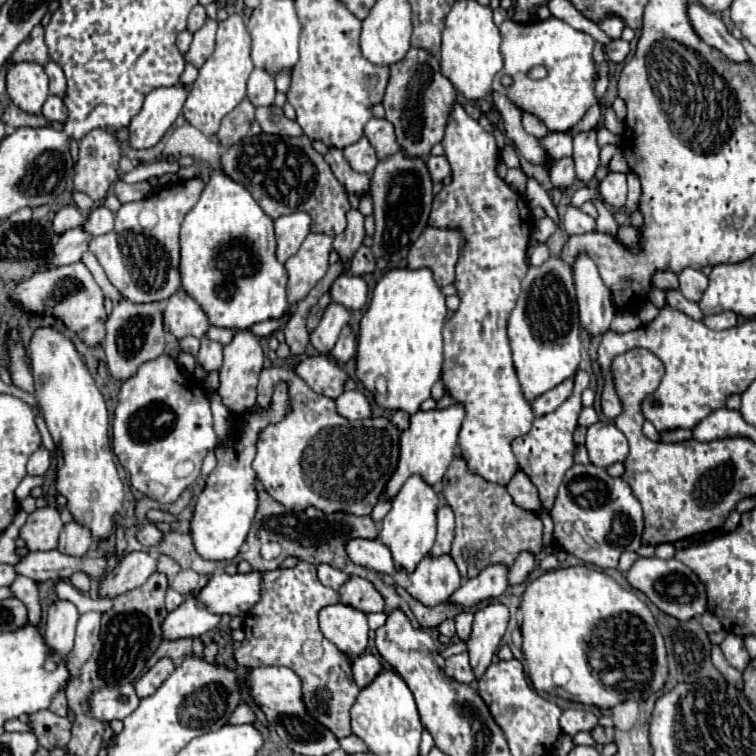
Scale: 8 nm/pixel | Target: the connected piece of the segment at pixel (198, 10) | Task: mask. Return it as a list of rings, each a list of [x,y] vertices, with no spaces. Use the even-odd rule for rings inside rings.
[[[198,3],[198,5],[190,11],[190,17],[188,17],[188,31],[190,31],[190,33],[196,33],[196,31],[204,25],[204,21],[206,21],[206,11],[204,11],[204,7]]]

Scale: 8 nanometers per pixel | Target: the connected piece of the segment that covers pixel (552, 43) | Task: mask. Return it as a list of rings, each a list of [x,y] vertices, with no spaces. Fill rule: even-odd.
[[[550,17],[534,25],[506,19],[500,25],[500,35],[502,35],[500,51],[504,57],[504,67],[494,77],[492,89],[506,95],[522,111],[536,115],[540,121],[548,125],[550,131],[564,133],[572,125],[576,125],[586,113],[586,109],[596,103],[594,97],[596,65],[592,61],[594,39],[588,33],[578,31],[556,17]],[[534,65],[544,65],[548,69],[548,77],[536,81],[530,79],[528,73]],[[502,75],[510,75],[514,83],[510,87],[502,87],[500,85]]]

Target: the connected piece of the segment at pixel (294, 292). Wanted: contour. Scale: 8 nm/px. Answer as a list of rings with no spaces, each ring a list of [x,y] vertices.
[[[310,233],[300,251],[286,261],[290,301],[296,303],[326,275],[328,257],[332,251],[332,237],[324,233]]]

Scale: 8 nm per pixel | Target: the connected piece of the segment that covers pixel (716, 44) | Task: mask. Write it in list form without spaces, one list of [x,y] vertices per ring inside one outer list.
[[[690,3],[688,5],[688,17],[690,17],[690,23],[694,27],[694,31],[698,33],[698,37],[708,43],[710,47],[722,51],[722,55],[734,63],[746,63],[750,61],[742,43],[736,41],[726,25],[722,23],[722,19],[716,15],[716,13],[710,13],[706,11],[702,5],[698,3]]]

